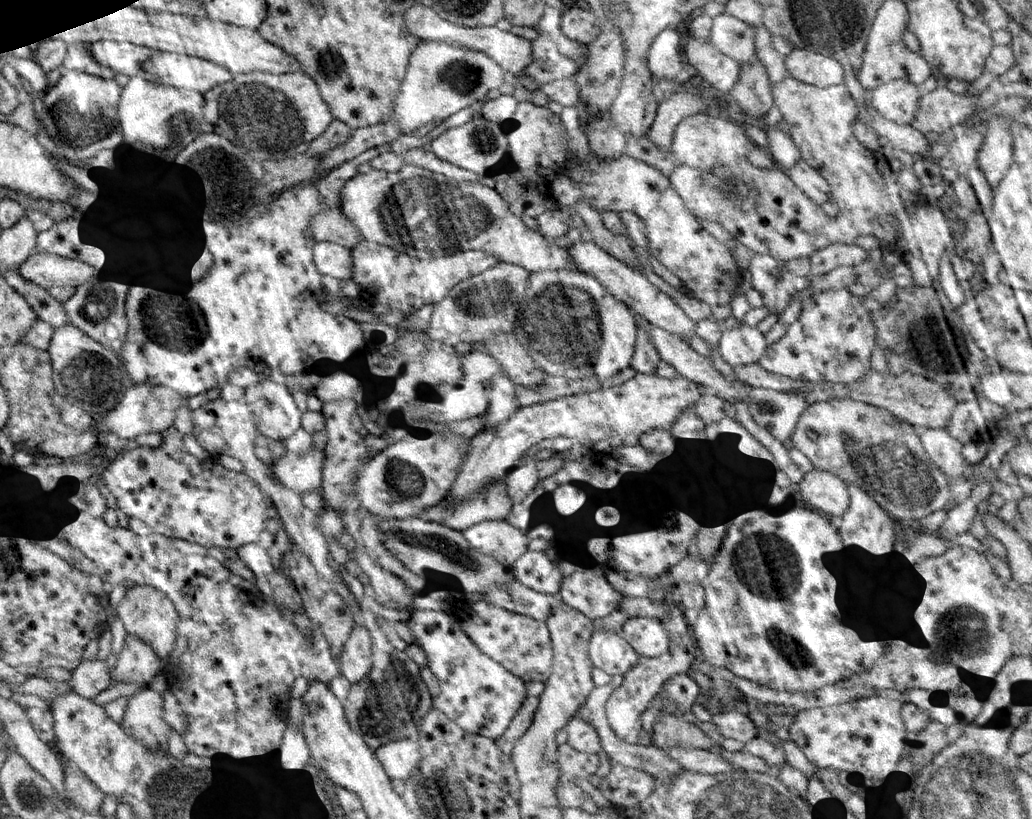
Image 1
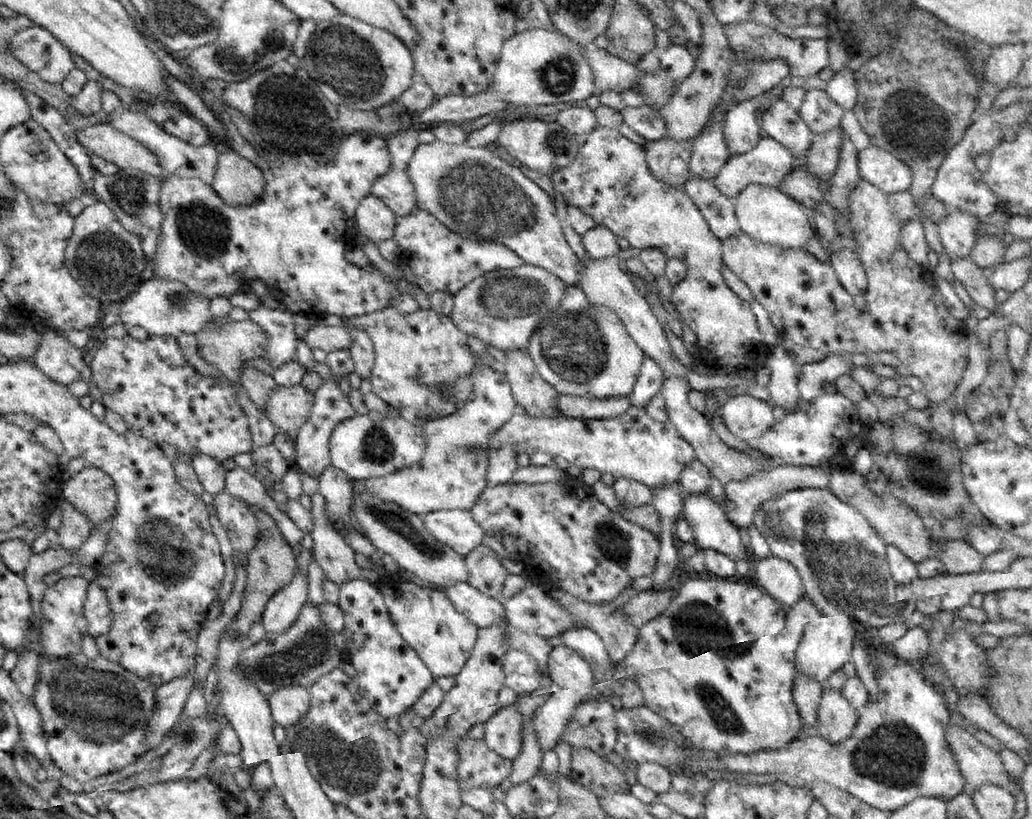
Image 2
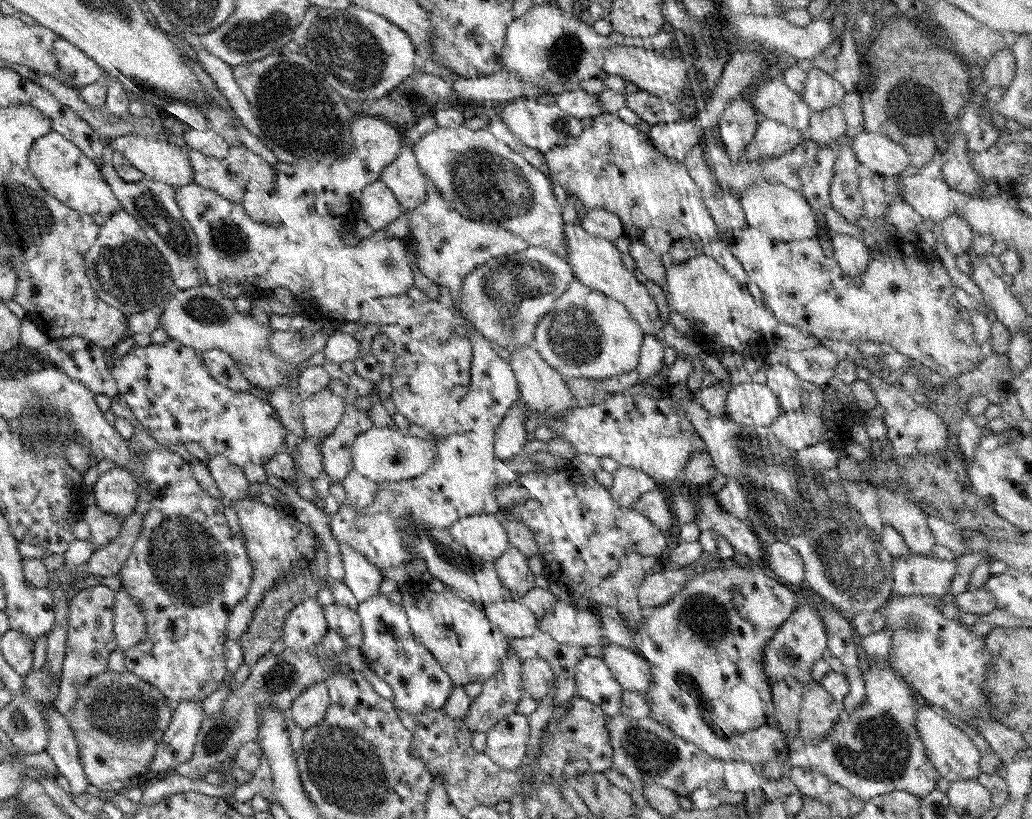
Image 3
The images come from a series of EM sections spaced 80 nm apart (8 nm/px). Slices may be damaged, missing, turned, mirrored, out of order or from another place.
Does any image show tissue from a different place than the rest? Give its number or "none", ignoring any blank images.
none

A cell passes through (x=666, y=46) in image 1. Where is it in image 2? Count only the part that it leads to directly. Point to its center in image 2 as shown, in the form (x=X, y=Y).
(x=742, y=133)

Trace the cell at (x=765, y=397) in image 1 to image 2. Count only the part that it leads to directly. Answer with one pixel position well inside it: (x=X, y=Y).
(x=743, y=501)

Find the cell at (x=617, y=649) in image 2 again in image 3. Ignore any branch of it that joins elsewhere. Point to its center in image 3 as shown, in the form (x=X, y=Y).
(x=620, y=590)

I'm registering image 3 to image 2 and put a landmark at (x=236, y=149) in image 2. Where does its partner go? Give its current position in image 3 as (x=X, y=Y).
(x=236, y=134)

